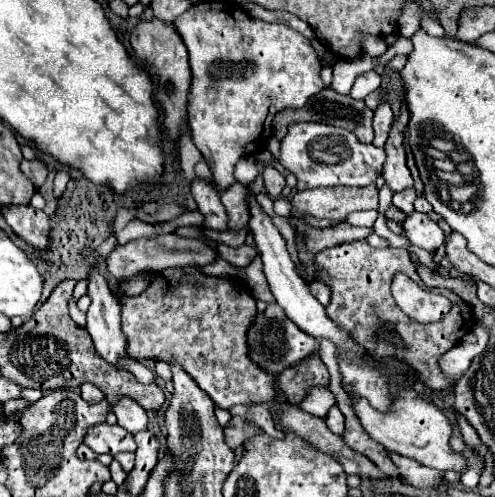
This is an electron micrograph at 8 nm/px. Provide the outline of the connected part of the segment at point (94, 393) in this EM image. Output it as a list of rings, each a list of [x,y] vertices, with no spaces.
[[[82,384],[80,396],[82,396],[84,400],[88,400],[88,402],[100,402],[100,400],[104,398],[102,390],[98,390],[94,384]]]

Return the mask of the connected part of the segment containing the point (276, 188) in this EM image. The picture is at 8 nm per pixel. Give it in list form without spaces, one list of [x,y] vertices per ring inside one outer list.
[[[268,166],[268,168],[264,168],[264,172],[262,172],[262,178],[264,178],[264,186],[266,186],[266,190],[268,190],[268,196],[270,196],[272,200],[276,200],[276,198],[280,196],[282,188],[286,186],[284,174],[280,174],[276,168]]]

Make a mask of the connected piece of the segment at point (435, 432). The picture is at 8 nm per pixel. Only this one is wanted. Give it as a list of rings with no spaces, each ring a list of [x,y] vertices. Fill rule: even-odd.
[[[408,388],[406,392],[400,392],[398,400],[392,404],[390,412],[380,414],[376,412],[366,400],[354,398],[352,400],[352,408],[356,410],[364,430],[370,434],[370,438],[374,438],[378,444],[382,444],[388,452],[412,458],[416,462],[420,462],[422,466],[434,468],[438,472],[446,472],[446,470],[454,470],[458,474],[462,474],[468,464],[466,464],[466,456],[460,452],[454,452],[450,448],[450,438],[454,434],[454,428],[450,424],[450,420],[446,418],[444,412],[440,412],[434,404],[422,400],[412,388]]]

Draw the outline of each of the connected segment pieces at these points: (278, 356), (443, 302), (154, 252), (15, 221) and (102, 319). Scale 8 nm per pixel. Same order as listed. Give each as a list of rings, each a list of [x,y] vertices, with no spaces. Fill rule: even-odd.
[[[270,304],[264,314],[258,314],[250,332],[248,332],[248,344],[250,344],[250,356],[256,364],[260,364],[270,374],[280,374],[284,368],[300,362],[302,358],[308,358],[310,354],[318,352],[318,342],[310,338],[306,332],[302,332],[292,320],[286,318],[284,310],[278,304]]]
[[[404,274],[394,276],[392,296],[396,304],[418,322],[436,322],[442,319],[452,307],[448,298],[420,288]]]
[[[162,234],[156,238],[138,238],[138,240],[124,244],[124,246],[120,246],[120,244],[114,246],[114,250],[106,258],[106,266],[114,278],[122,280],[122,278],[130,278],[130,276],[144,272],[144,270],[162,272],[164,268],[176,268],[176,266],[188,266],[188,264],[206,266],[206,264],[212,264],[216,258],[218,258],[218,254],[214,250],[210,250],[200,240],[180,238],[176,234]]]
[[[6,206],[6,210],[2,212],[6,222],[10,224],[10,228],[22,238],[26,240],[30,246],[46,250],[48,242],[50,242],[50,220],[42,210],[34,210],[32,206]]]
[[[96,270],[88,274],[86,294],[92,300],[92,306],[86,314],[86,330],[94,340],[96,352],[110,364],[116,364],[120,358],[128,356],[124,346],[126,336],[120,328],[120,302],[110,292],[106,278]]]

